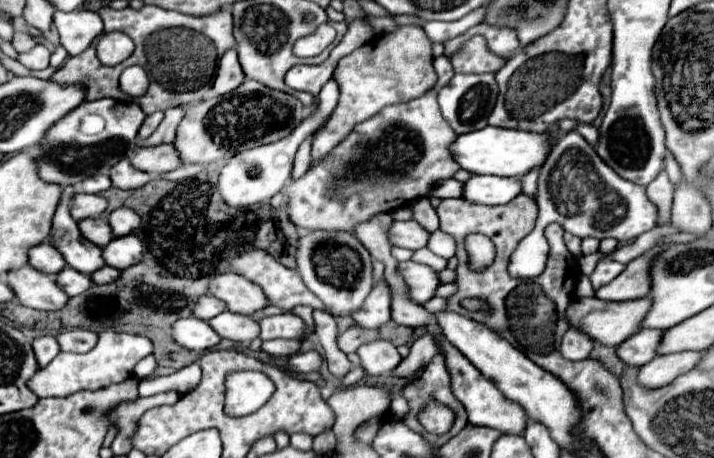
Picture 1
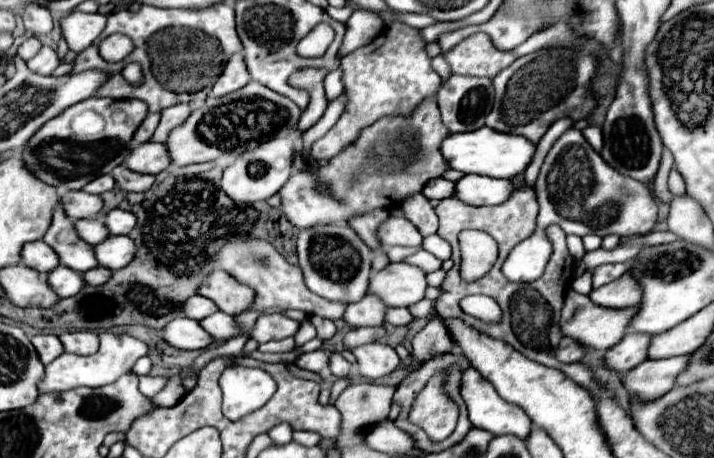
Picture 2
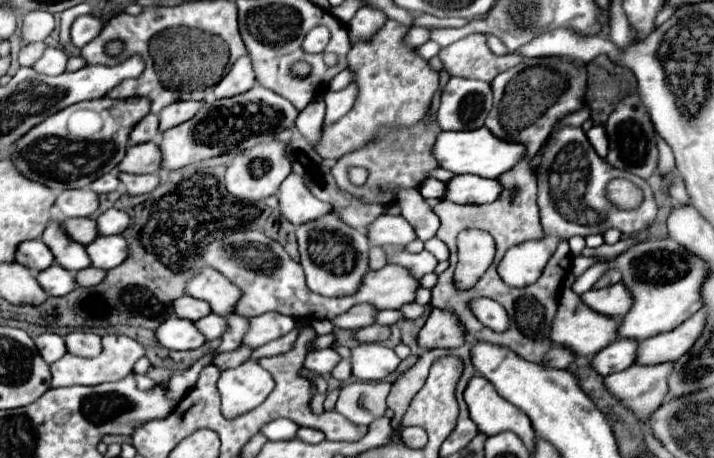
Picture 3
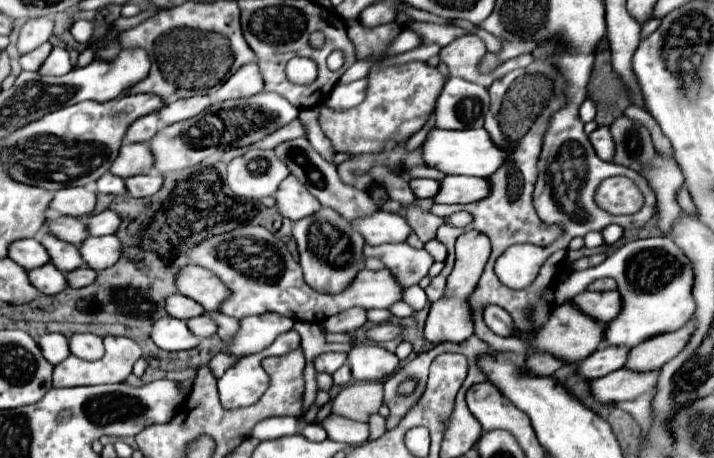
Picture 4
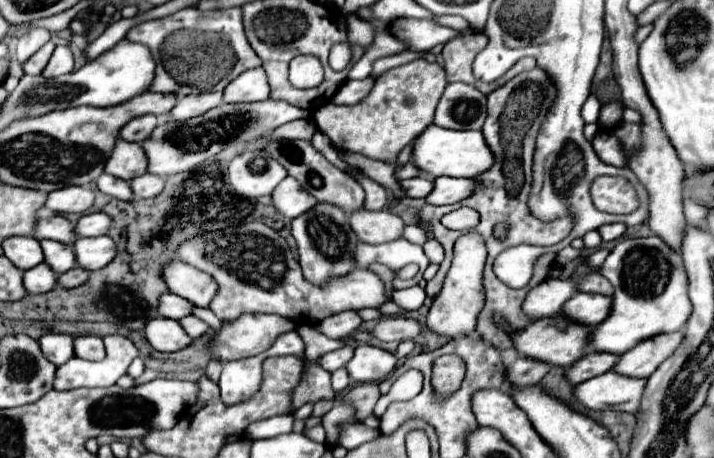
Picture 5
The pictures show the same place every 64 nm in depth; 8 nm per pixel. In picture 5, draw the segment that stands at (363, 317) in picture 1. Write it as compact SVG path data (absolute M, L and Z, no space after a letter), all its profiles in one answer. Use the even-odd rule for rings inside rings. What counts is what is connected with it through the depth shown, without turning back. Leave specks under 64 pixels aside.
M340 312L340 314L334 314L330 318L324 318L322 322L316 324L318 332L322 332L324 336L332 338L332 340L342 340L350 334L354 334L360 326L360 316L356 312Z

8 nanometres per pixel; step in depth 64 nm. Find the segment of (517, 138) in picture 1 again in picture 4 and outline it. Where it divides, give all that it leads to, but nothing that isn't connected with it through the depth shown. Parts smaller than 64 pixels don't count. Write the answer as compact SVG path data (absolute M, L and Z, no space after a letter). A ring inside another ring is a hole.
M432 128L422 144L422 158L426 166L436 168L444 174L464 174L464 176L488 178L506 160L506 152L490 142L490 136L486 134L484 128L462 130L462 132Z

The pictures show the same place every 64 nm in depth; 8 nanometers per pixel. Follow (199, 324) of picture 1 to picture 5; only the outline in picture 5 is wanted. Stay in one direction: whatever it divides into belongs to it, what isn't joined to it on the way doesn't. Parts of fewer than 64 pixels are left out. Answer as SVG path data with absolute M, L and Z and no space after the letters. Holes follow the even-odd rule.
M170 318L148 320L144 326L144 336L158 352L176 352L192 342L192 338L182 330L182 326L178 326L178 322Z

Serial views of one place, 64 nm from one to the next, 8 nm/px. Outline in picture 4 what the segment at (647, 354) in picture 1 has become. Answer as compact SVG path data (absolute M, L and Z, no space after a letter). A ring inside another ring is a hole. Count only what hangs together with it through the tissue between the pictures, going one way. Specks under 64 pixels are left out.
M612 346L598 348L596 352L592 352L588 358L584 358L578 364L578 374L586 380L606 376L606 374L622 368L626 362L626 356L628 356L628 350L614 350Z

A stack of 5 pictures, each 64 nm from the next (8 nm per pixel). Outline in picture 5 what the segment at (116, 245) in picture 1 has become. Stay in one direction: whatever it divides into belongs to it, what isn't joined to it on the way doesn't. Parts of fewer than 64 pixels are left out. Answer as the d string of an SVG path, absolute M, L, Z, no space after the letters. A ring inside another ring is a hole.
M108 236L78 238L74 242L76 264L84 270L100 270L114 258L114 242Z

